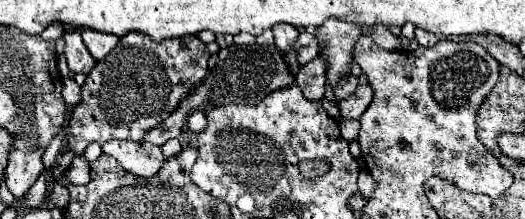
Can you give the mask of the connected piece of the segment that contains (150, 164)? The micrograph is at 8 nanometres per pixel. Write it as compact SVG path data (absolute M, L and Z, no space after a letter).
M109 140L101 146L105 154L119 160L119 164L137 176L153 176L165 162L161 148L133 140Z

